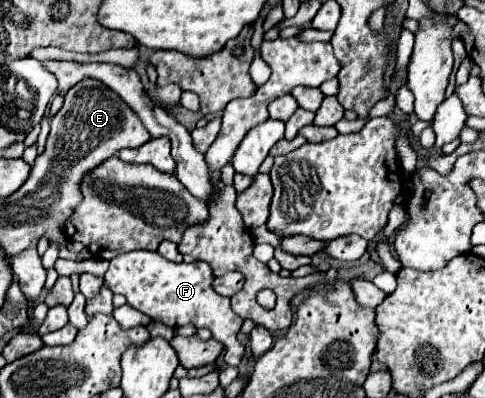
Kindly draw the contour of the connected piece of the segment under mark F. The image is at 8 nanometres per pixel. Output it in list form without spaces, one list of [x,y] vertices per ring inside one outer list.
[[[148,250],[118,254],[116,258],[110,260],[110,268],[104,274],[104,282],[114,294],[126,296],[126,304],[150,316],[152,320],[158,320],[170,328],[178,328],[184,324],[208,328],[212,336],[224,344],[226,364],[240,366],[244,358],[244,346],[236,340],[236,334],[240,332],[244,320],[230,308],[230,298],[218,296],[210,288],[212,280],[214,276],[206,262],[174,264],[162,258],[158,252]]]

